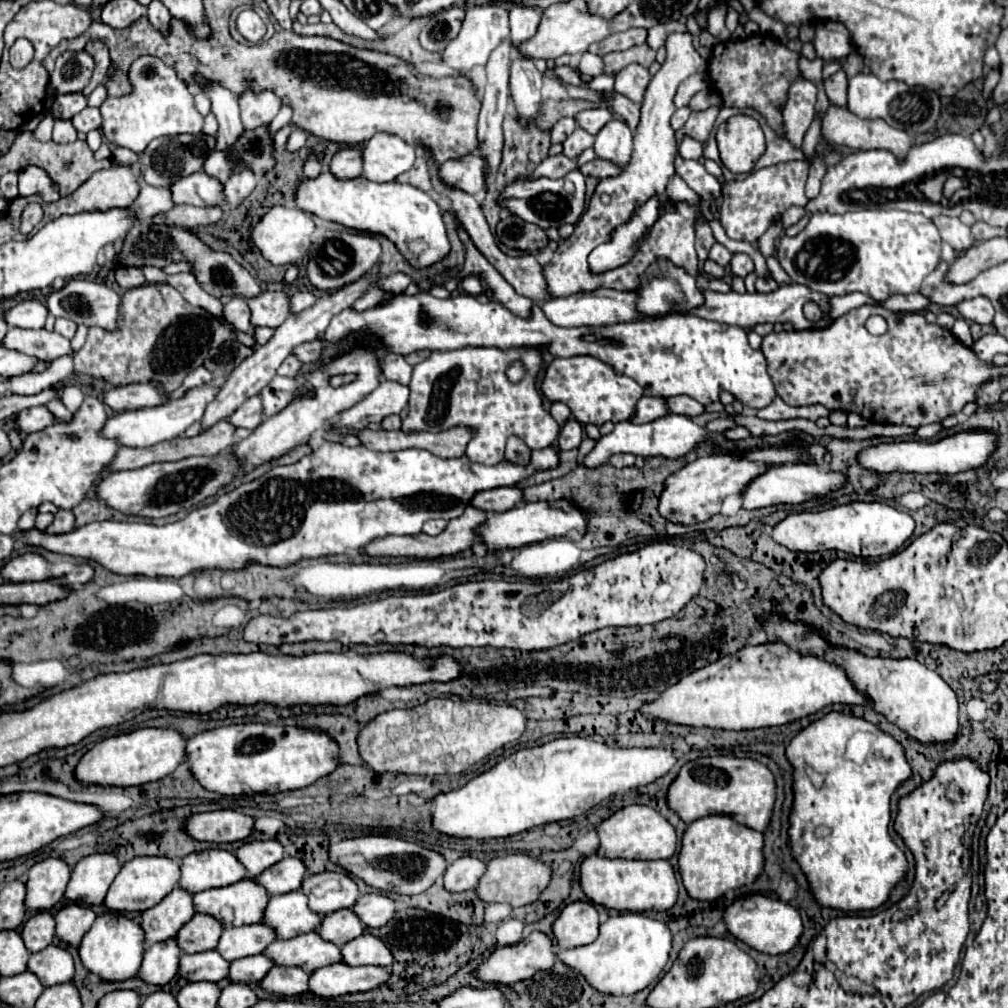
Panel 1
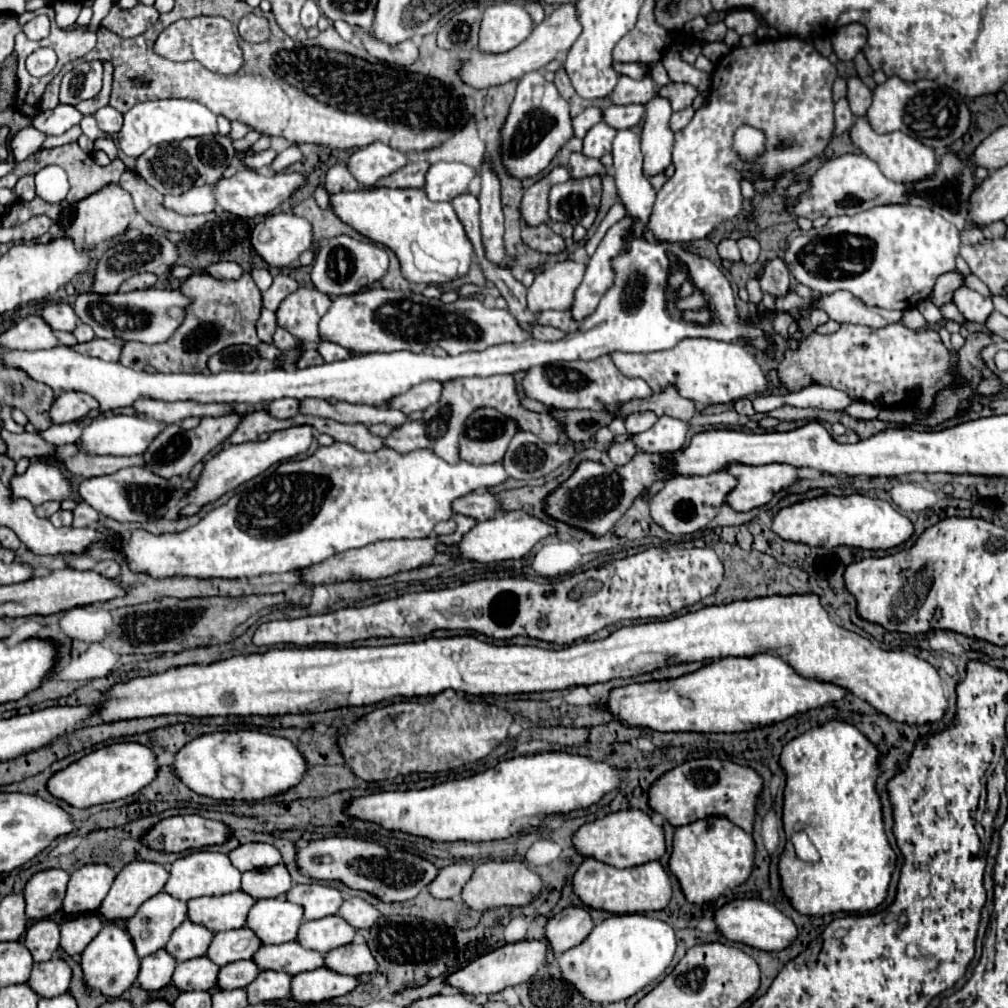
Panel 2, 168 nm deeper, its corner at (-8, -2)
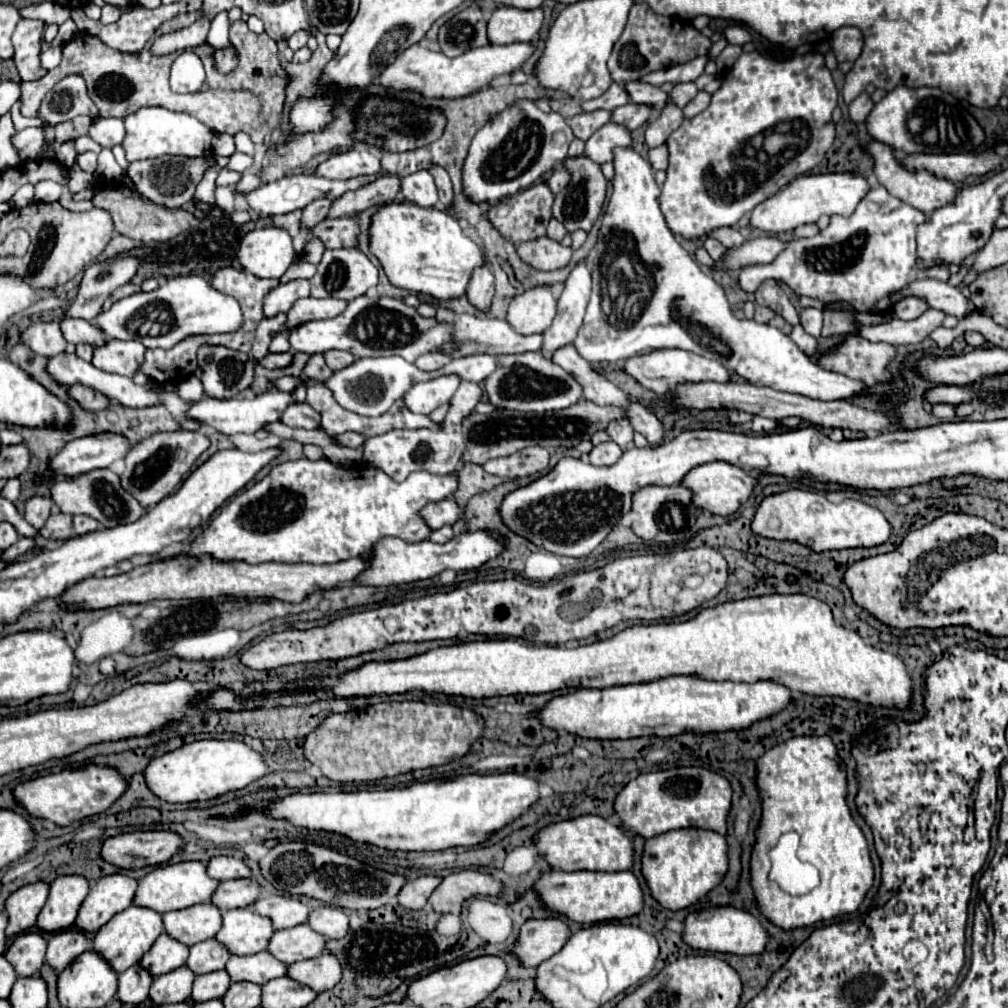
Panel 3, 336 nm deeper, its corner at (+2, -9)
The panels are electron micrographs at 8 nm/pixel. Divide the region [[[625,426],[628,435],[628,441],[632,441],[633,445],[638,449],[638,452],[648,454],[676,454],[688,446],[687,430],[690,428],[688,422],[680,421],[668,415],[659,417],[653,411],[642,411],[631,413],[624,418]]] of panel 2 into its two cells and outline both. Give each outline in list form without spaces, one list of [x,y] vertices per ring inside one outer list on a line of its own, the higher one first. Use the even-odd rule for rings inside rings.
[[[653,411],[631,413],[624,418],[626,430],[629,436],[647,431],[657,423],[659,416]]]
[[[662,415],[653,427],[631,435],[628,441],[632,441],[638,452],[662,455],[676,454],[688,446],[687,430],[689,428],[686,421]]]

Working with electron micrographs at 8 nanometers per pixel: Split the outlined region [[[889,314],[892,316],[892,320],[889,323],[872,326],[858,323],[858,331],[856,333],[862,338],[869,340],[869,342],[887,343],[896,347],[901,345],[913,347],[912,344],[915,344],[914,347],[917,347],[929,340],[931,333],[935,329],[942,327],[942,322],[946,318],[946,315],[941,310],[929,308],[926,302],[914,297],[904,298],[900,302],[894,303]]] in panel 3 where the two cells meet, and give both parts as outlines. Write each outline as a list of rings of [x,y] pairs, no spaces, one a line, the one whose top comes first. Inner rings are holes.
[[[910,297],[894,303],[894,306],[891,306],[889,314],[892,318],[909,321],[919,318],[928,309],[929,306],[927,306],[926,302],[921,301],[920,298]]]
[[[929,308],[915,320],[901,320],[892,318],[889,323],[863,325],[858,323],[856,332],[862,338],[874,343],[887,343],[892,346],[907,345],[917,347],[930,339],[935,329],[942,327],[946,318],[944,312]]]

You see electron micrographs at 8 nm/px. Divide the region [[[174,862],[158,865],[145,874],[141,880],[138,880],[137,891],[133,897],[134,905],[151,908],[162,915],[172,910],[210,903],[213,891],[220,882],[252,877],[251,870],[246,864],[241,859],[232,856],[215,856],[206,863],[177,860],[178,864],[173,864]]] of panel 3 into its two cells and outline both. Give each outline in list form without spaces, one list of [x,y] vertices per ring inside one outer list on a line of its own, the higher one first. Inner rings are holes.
[[[215,856],[206,862],[206,873],[209,878],[224,882],[252,877],[251,870],[241,859],[232,856]]]
[[[177,860],[178,864],[173,864],[174,862],[158,865],[152,868],[148,874],[145,874],[141,880],[138,880],[137,891],[135,891],[135,897],[133,897],[134,905],[151,908],[151,910],[155,910],[162,915],[172,910],[210,903],[213,891],[216,890],[219,882],[209,878],[206,873],[206,863]]]

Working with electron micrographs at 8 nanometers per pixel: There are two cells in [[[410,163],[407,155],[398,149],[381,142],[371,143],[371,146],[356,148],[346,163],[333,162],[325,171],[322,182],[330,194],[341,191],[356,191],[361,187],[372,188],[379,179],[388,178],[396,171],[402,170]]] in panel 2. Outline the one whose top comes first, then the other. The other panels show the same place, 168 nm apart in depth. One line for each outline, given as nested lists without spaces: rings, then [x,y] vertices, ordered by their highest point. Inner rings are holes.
[[[381,142],[356,148],[346,161],[347,167],[361,187],[372,188],[379,179],[388,178],[410,163],[407,155]]]
[[[331,163],[328,170],[325,171],[322,182],[330,194],[341,191],[356,191],[361,188],[359,181],[355,179],[346,163]]]

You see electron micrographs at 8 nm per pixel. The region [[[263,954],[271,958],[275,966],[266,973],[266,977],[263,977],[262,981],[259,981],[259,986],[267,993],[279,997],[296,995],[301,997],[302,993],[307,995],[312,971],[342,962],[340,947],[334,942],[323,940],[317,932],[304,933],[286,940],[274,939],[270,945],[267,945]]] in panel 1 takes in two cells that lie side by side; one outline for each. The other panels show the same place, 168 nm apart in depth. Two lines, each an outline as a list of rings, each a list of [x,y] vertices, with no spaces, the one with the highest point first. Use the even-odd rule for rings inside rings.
[[[317,932],[304,933],[298,937],[274,939],[263,951],[275,965],[301,967],[306,973],[342,962],[342,950],[334,942],[322,939]]]
[[[275,965],[266,973],[262,981],[259,981],[261,989],[279,997],[307,995],[310,982],[310,974],[301,967]]]

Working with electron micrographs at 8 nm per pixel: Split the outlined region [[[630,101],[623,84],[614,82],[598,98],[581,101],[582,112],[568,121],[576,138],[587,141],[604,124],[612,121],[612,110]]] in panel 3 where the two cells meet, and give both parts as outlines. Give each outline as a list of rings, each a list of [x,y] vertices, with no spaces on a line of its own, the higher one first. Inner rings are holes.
[[[614,82],[609,89],[598,98],[581,101],[582,112],[594,112],[595,110],[616,110],[620,106],[625,106],[630,101],[623,84]]]
[[[599,109],[594,112],[581,112],[570,118],[568,124],[576,138],[587,141],[609,121],[612,121],[612,111]]]

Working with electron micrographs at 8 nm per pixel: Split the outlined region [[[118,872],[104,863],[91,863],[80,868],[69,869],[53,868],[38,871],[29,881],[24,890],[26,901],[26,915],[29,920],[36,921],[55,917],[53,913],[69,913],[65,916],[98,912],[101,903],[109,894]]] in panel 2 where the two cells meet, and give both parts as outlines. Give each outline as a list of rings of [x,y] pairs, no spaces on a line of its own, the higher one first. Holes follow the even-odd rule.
[[[91,863],[73,869],[61,913],[69,913],[65,916],[97,913],[117,875],[118,872],[104,863]]]
[[[46,869],[27,881],[24,897],[29,922],[55,917],[55,911],[61,913],[70,874],[69,869]]]

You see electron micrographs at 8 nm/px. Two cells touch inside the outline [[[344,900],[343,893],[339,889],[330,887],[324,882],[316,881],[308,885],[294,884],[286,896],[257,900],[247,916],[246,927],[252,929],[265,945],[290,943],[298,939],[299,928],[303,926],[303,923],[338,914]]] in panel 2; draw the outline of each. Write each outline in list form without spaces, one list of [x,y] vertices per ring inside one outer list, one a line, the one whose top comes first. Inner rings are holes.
[[[318,881],[308,885],[294,884],[286,893],[286,898],[291,900],[291,903],[303,906],[303,918],[306,921],[338,914],[345,900],[339,889]]]
[[[286,896],[259,899],[251,907],[247,925],[265,945],[290,943],[298,939],[299,928],[306,923],[304,908]]]

